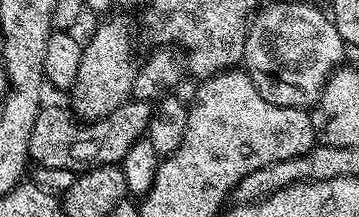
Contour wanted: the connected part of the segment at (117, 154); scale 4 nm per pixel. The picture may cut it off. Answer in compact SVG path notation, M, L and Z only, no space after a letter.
M129 99L127 104L118 106L118 110L114 110L109 116L81 123L67 107L41 107L34 122L34 130L30 134L29 161L33 165L41 164L44 168L57 168L60 172L72 172L71 174L119 165L130 146L134 146L134 142L147 133L152 110L153 105L147 100Z

